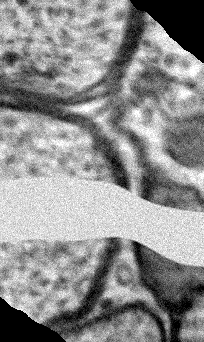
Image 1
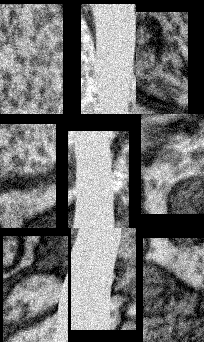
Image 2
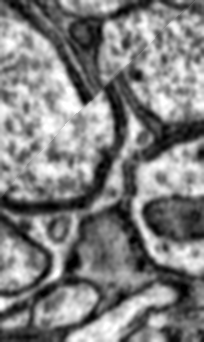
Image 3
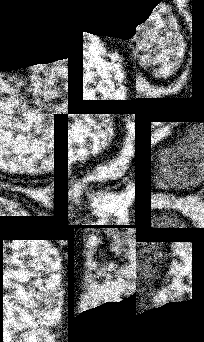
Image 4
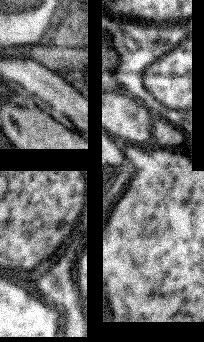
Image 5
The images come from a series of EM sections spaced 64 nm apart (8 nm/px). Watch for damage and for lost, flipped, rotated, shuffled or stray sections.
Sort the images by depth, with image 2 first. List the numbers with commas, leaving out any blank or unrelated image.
2, 1, 4, 3, 5

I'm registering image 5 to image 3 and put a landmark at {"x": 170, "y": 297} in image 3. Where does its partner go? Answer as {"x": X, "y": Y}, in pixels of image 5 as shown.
{"x": 18, "y": 81}

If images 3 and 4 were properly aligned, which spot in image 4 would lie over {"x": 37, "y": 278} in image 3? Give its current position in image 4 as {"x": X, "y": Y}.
{"x": 177, "y": 70}

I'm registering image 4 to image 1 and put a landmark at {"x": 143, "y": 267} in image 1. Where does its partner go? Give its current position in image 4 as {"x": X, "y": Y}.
{"x": 169, "y": 136}

